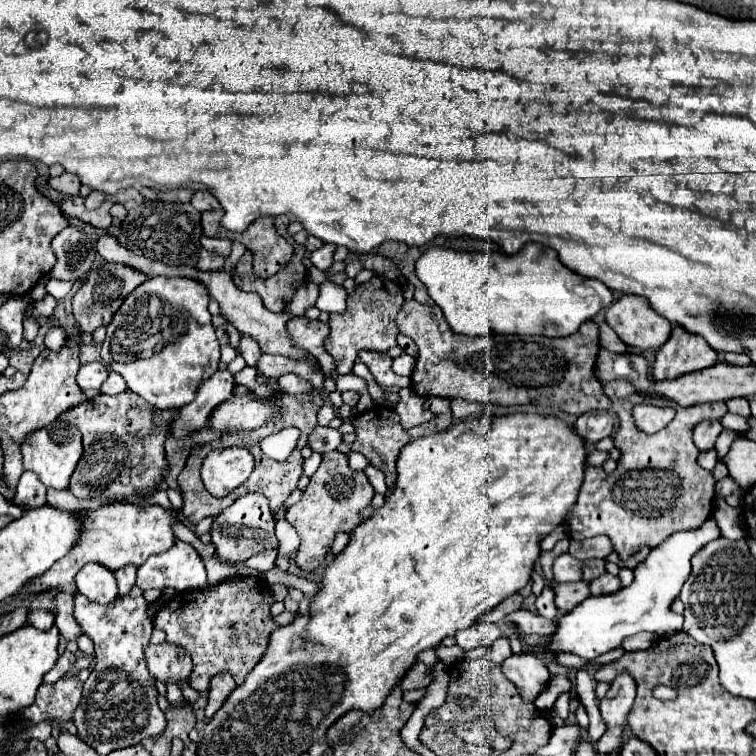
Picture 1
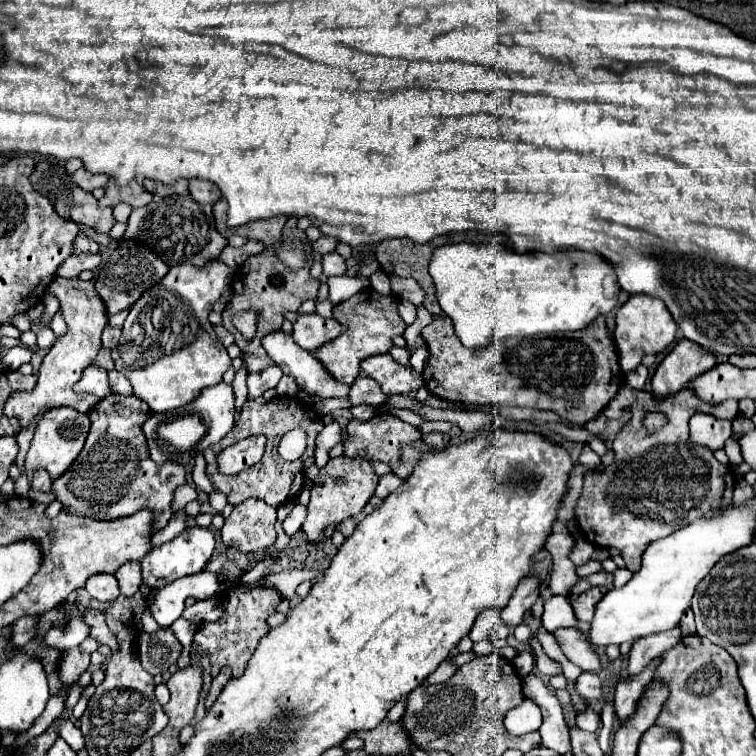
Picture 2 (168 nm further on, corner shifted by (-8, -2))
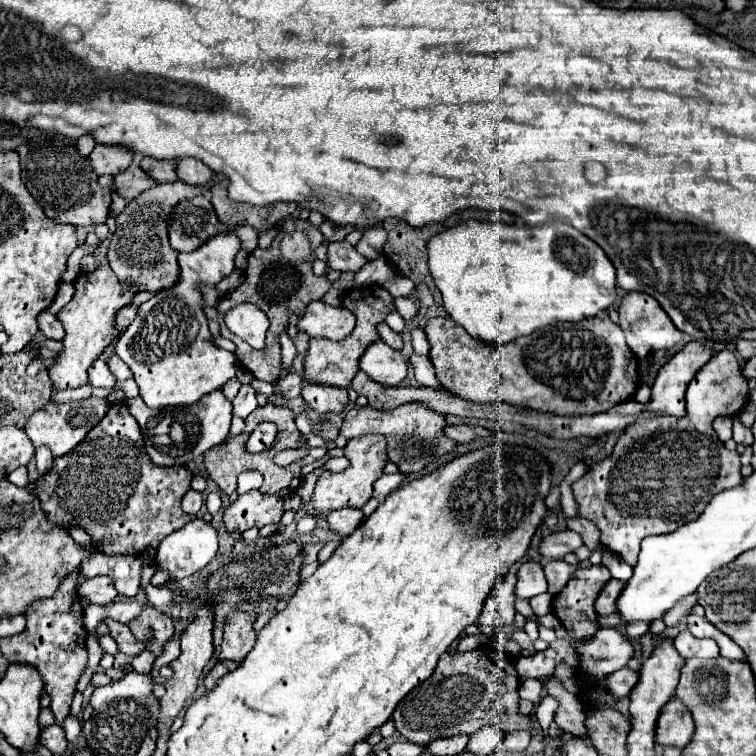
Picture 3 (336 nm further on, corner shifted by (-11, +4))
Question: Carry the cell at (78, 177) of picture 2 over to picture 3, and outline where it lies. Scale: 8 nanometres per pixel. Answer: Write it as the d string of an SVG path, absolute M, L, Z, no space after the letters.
M97 145L89 155L91 169L97 175L117 175L119 171L125 171L131 161L133 161L133 153L123 147Z

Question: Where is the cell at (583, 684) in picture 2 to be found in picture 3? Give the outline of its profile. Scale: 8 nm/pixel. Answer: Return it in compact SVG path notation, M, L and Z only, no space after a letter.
M623 667L623 669L607 675L607 689L609 689L611 695L623 699L623 697L629 695L629 691L631 691L633 685L637 683L637 679L639 679L639 677L637 677L635 671Z

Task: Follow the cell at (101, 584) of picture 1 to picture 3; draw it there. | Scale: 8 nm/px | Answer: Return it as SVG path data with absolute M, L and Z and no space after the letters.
M107 577L87 579L87 581L83 581L83 585L77 591L79 591L79 595L87 597L89 603L95 603L95 605L109 605L117 597L115 585Z

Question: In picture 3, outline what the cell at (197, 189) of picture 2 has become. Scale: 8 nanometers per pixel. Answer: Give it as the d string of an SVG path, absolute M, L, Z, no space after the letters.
M183 159L177 165L177 175L187 185L203 187L203 185L207 185L211 181L213 171L205 163L201 163L197 159Z

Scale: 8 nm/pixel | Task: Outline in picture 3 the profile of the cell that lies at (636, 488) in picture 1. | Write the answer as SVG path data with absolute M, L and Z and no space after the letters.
M725 349L713 355L713 359L703 367L687 387L687 413L679 419L675 417L641 417L629 425L617 439L613 453L589 467L589 471L573 483L573 495L579 503L579 515L595 521L601 529L601 543L619 553L623 561L631 567L637 563L639 543L647 535L671 533L681 527L683 521L693 521L701 515L709 499L729 487L737 487L741 477L739 453L725 449L717 439L711 423L719 415L737 415L749 401L747 379L741 377L741 367L733 351Z

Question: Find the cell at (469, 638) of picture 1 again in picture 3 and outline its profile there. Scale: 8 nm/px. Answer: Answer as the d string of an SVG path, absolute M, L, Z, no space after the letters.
M523 560L511 567L511 573L507 579L501 579L489 597L485 599L483 613L479 615L481 625L491 625L491 627L503 627L503 625L513 625L515 623L515 597L513 597L513 587L517 579L517 571Z

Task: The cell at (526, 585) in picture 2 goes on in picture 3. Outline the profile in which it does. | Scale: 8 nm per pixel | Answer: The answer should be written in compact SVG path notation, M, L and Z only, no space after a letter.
M527 561L517 571L517 583L515 583L515 597L517 599L533 599L547 591L547 581L543 573L543 565L535 561Z

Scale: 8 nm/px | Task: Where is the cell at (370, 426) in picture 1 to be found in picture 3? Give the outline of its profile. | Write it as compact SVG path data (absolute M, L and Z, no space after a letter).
M407 403L403 407L397 407L393 411L377 411L371 407L365 409L357 409L351 407L343 419L341 425L341 435L345 439L353 439L353 437L361 437L367 433L381 433L387 437L387 453L389 453L389 461L393 461L401 473L409 475L409 473L421 473L427 467L431 467L441 455L453 451L455 441L445 437L443 433L445 427L445 417L425 409L419 403Z

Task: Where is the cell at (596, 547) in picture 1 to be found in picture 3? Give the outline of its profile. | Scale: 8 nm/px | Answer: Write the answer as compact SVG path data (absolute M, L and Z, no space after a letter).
M565 529L565 531L557 531L557 533L549 533L547 539L541 541L539 545L539 553L543 555L543 559L563 559L567 553L575 553L579 547L583 545L583 539L579 533Z

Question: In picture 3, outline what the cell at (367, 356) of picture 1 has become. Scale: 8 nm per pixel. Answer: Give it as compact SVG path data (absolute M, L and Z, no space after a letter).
M375 341L373 345L367 347L359 361L361 371L365 371L373 381L381 385L399 385L407 377L407 361L405 357L387 347L383 341Z

